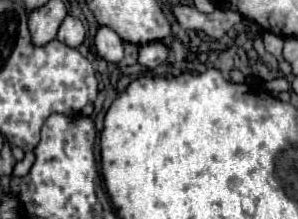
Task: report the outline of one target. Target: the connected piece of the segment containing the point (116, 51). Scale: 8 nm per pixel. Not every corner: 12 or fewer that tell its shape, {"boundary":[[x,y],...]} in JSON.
{"boundary":[[106,26],[98,30],[94,44],[106,62],[124,56],[122,38]]}

